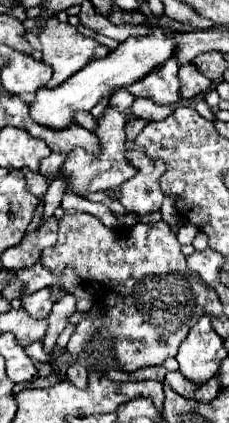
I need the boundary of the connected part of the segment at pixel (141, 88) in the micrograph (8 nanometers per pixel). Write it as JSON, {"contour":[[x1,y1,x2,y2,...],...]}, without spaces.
{"contour":[[169,58,155,74,149,74,149,78,143,78,143,82,135,82,135,86,129,86,127,90,133,96,139,98,151,98,159,104,171,104,177,102,179,96,179,78,177,78,179,64,175,58]]}

